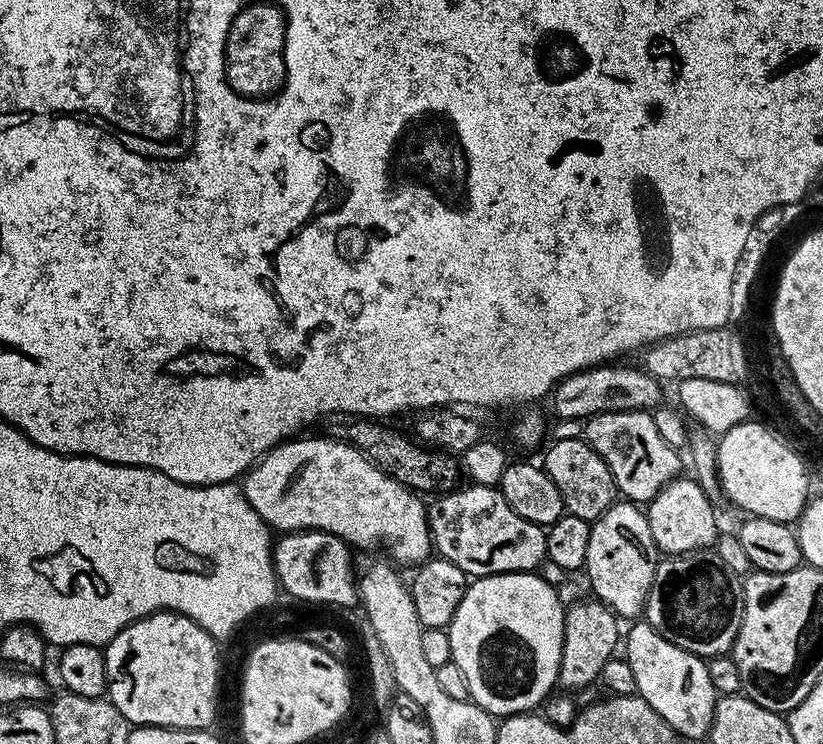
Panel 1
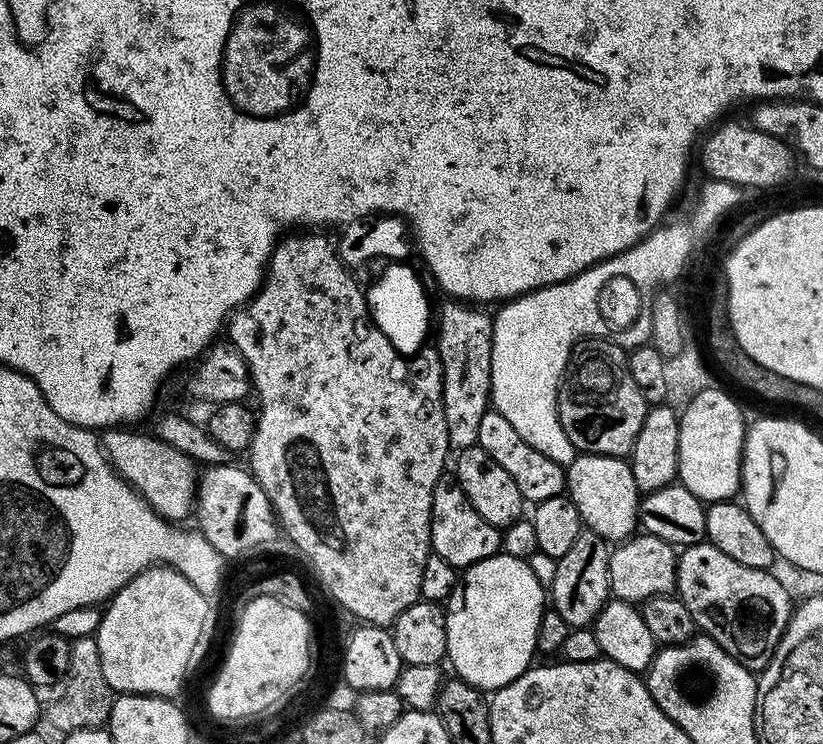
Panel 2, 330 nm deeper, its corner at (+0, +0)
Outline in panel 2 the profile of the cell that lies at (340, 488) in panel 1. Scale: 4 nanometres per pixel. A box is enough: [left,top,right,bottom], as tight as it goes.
[102,426,198,522]

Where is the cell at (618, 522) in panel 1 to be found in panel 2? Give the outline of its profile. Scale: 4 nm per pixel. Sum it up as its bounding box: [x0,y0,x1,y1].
[566,455,642,542]

